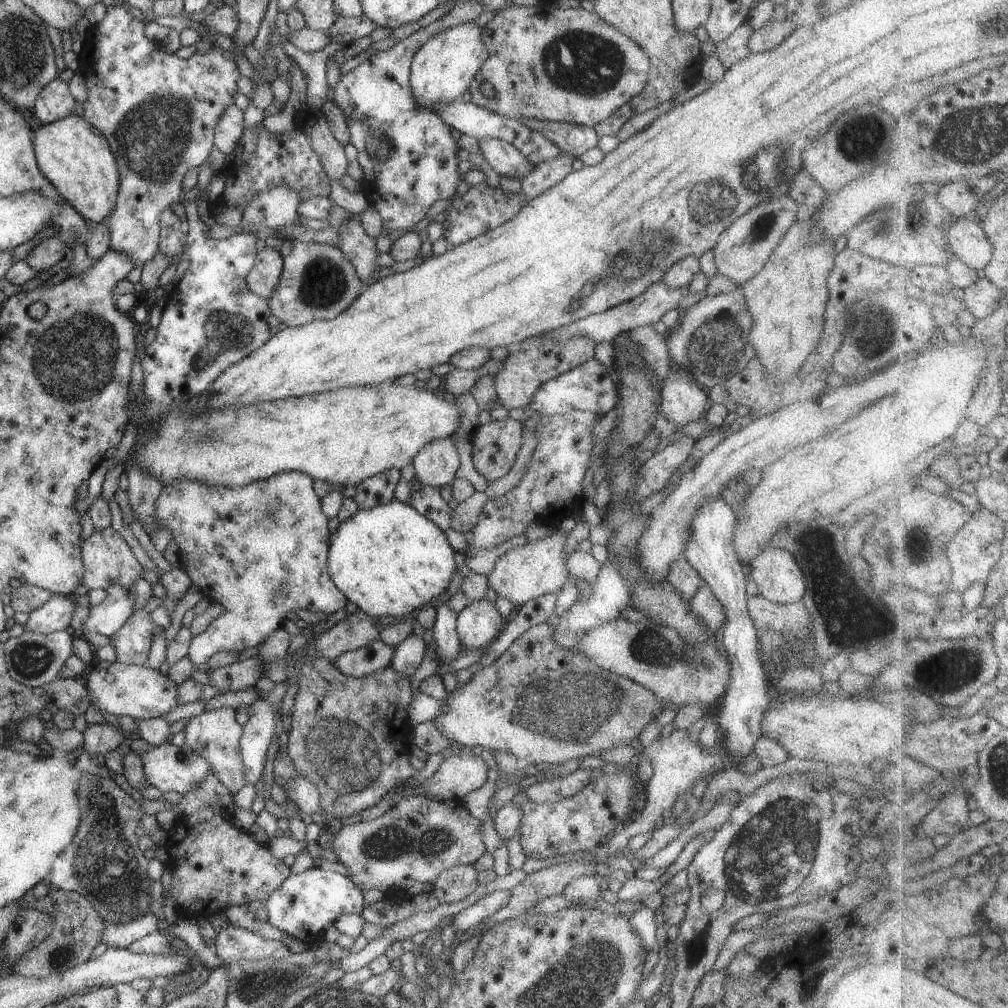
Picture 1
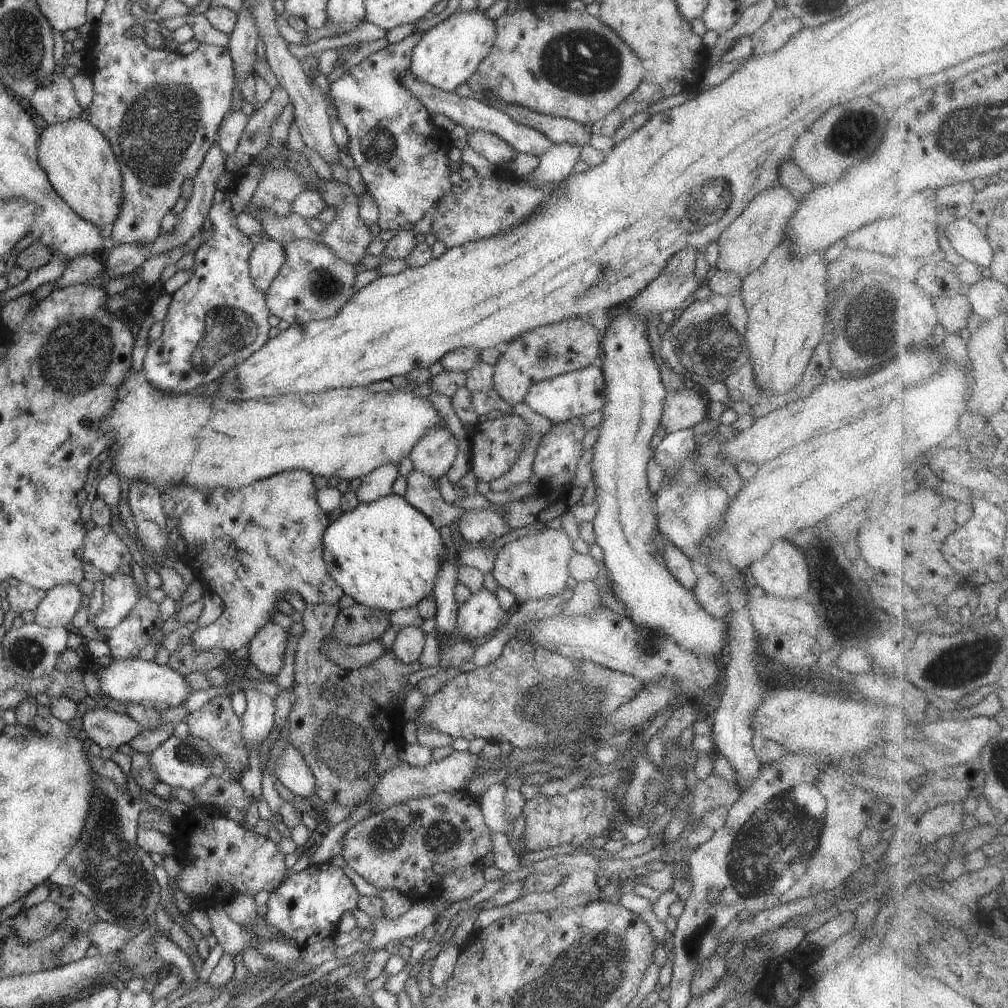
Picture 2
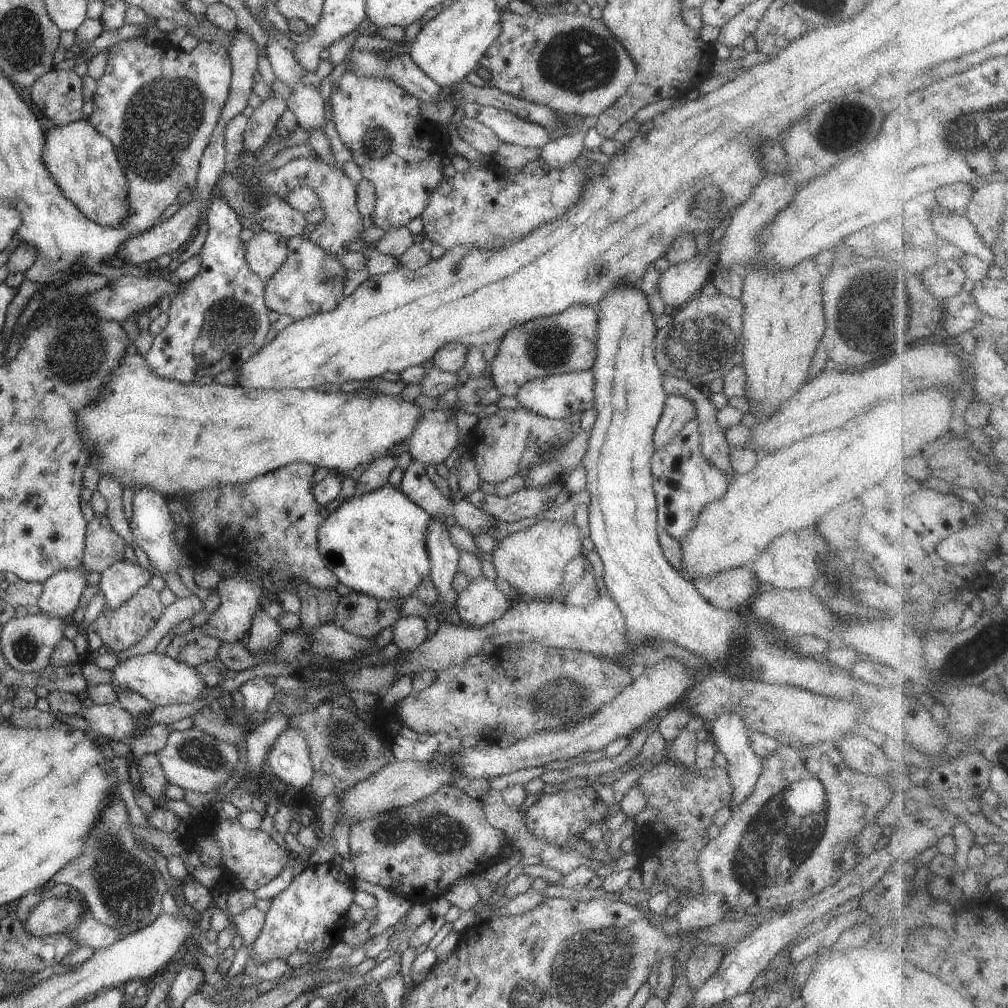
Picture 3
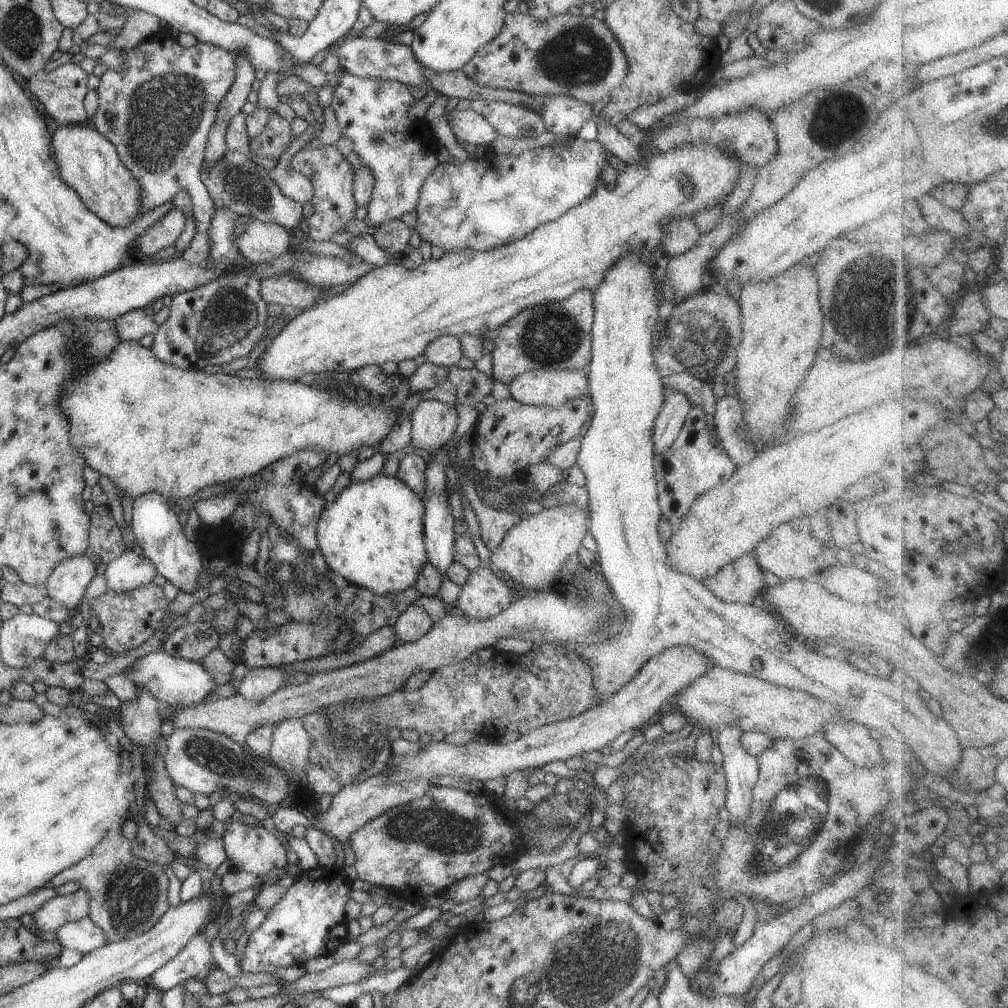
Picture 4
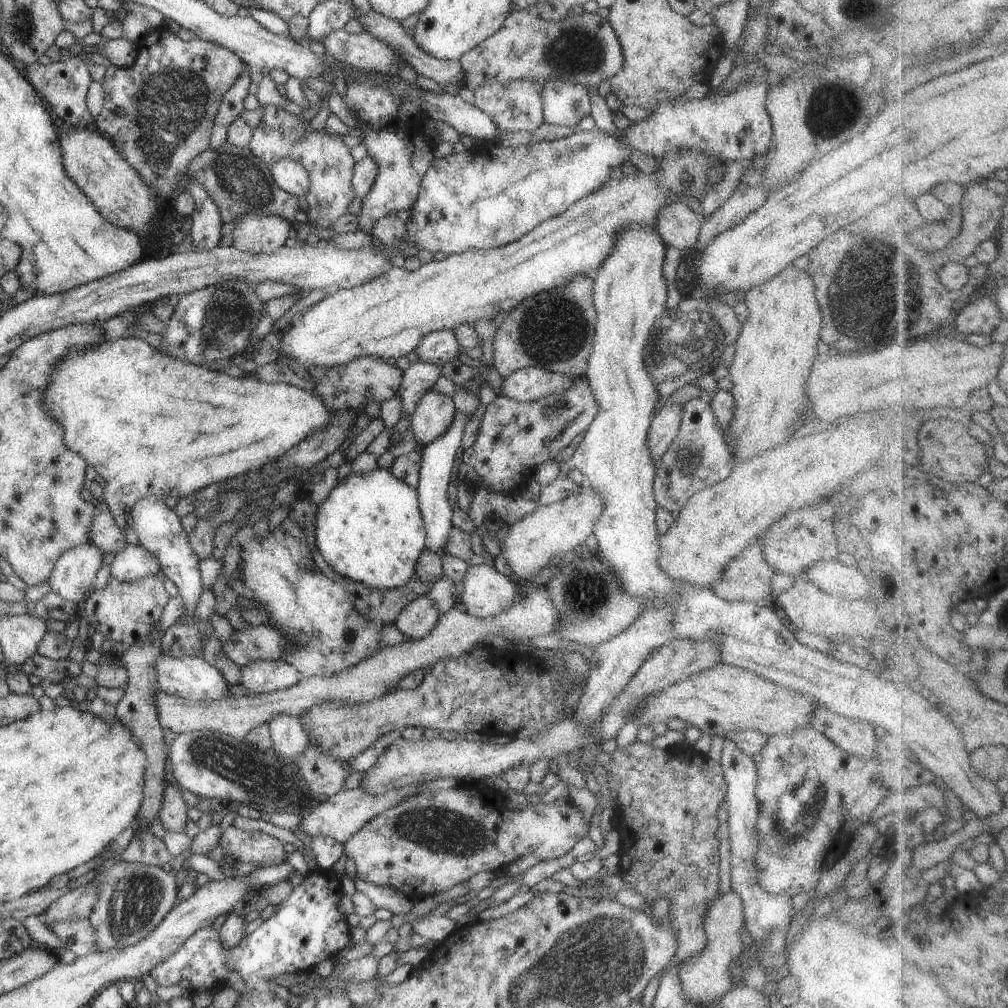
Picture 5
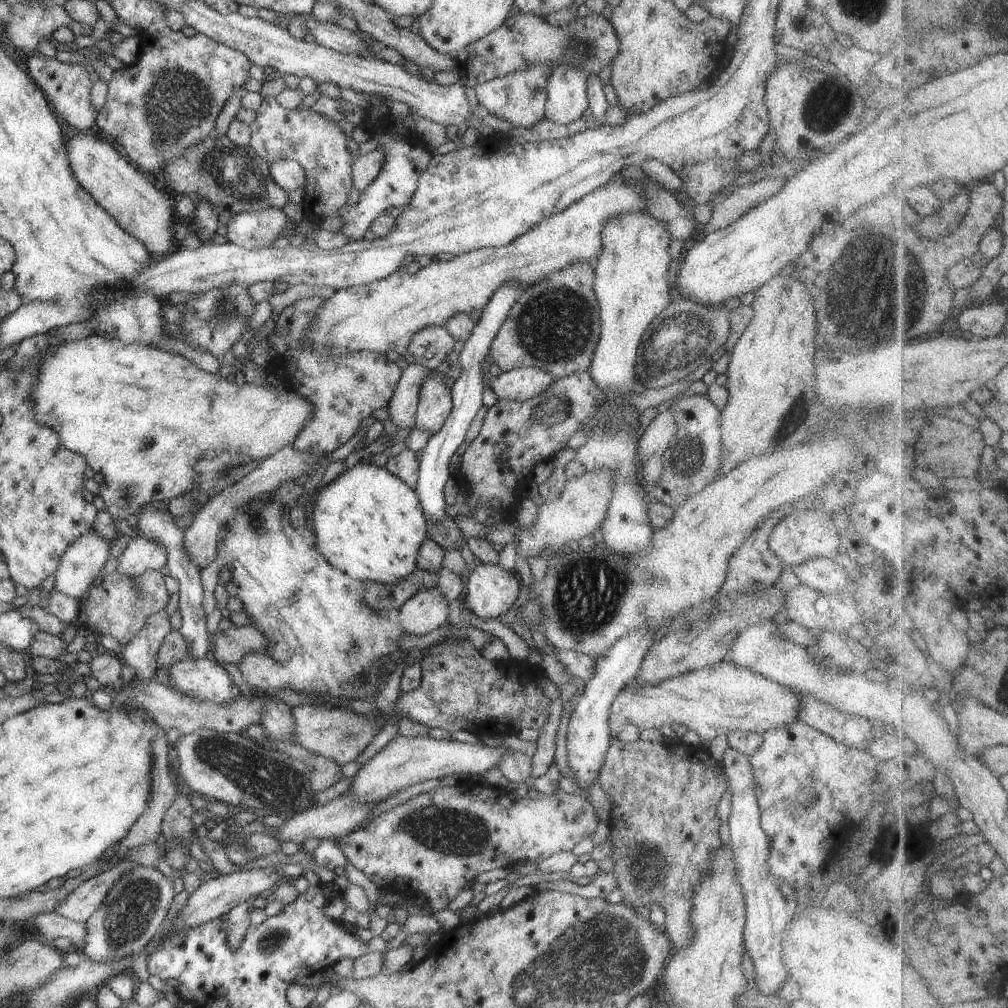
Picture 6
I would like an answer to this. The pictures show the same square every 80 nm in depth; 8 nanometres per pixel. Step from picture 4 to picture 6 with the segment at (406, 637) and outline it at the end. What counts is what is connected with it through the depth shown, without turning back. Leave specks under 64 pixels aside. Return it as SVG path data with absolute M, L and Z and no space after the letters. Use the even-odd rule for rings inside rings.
M436 586L416 592L399 608L399 612L405 632L420 636L446 623L449 604Z

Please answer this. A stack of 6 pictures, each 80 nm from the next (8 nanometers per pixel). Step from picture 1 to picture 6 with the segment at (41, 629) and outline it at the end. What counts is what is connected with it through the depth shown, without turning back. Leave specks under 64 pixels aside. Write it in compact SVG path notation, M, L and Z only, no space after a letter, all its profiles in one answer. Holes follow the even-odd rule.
M93 528L79 536L62 555L56 570L54 591L83 600L88 590L101 578L100 574L110 557L111 545L109 540L98 537Z

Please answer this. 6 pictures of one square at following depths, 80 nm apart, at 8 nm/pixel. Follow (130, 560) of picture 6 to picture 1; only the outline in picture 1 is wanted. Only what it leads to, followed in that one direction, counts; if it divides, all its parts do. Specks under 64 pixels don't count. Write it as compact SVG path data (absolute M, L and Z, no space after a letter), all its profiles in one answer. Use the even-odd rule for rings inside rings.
M120 583L108 584L106 596L99 605L91 607L80 632L98 632L111 637L135 610L135 595Z

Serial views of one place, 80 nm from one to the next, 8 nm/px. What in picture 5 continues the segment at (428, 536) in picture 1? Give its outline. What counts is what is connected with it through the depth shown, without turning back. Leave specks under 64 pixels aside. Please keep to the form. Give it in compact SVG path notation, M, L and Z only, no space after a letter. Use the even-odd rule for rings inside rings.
M376 467L365 473L352 472L337 483L324 502L318 505L315 522L315 544L326 562L340 575L348 576L349 581L350 578L354 578L354 581L360 580L360 583L379 589L397 589L399 586L404 586L412 577L416 576L417 560L420 553L426 548L425 538L427 537L427 530L419 507L418 497L417 489L406 484L406 481L397 479L389 470Z

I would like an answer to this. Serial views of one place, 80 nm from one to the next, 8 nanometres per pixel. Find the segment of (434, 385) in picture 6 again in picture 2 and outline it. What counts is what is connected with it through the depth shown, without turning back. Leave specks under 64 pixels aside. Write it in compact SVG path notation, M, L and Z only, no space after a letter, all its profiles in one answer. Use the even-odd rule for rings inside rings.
M444 425L430 429L412 447L409 457L413 468L432 480L439 480L452 466L457 453L456 446L454 434Z

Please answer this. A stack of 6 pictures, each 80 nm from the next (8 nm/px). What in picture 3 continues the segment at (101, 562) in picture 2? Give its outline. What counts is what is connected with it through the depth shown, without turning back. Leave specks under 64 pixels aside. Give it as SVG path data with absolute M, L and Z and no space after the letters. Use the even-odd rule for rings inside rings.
M94 515L93 520L87 524L85 551L83 554L83 566L87 572L102 572L110 567L114 561L124 559L125 540L116 534L107 515Z

